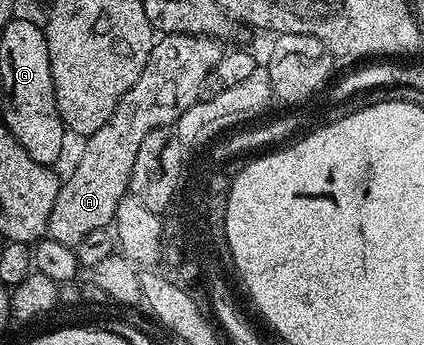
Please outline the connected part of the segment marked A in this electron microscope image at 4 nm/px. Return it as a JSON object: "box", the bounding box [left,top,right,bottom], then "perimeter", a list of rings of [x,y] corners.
{"box":[46,33,224,248],"perimeter":[[[169,33],[163,34],[155,42],[152,53],[144,65],[144,73],[140,73],[136,85],[132,85],[124,93],[124,97],[116,105],[110,120],[100,125],[100,129],[96,129],[96,133],[92,133],[83,142],[86,144],[82,147],[82,156],[79,157],[74,172],[67,179],[65,176],[64,182],[59,186],[56,205],[52,205],[52,217],[46,226],[49,238],[77,248],[78,243],[84,241],[88,233],[92,233],[92,229],[110,227],[113,224],[116,205],[120,205],[120,201],[128,195],[130,190],[132,161],[136,161],[136,149],[140,149],[140,141],[144,141],[144,137],[148,137],[152,129],[170,127],[174,125],[174,122],[177,124],[182,114],[192,104],[198,102],[200,81],[204,81],[204,77],[212,74],[217,68],[220,57],[224,54],[224,47],[218,43],[221,42],[205,35],[172,35]]]}

